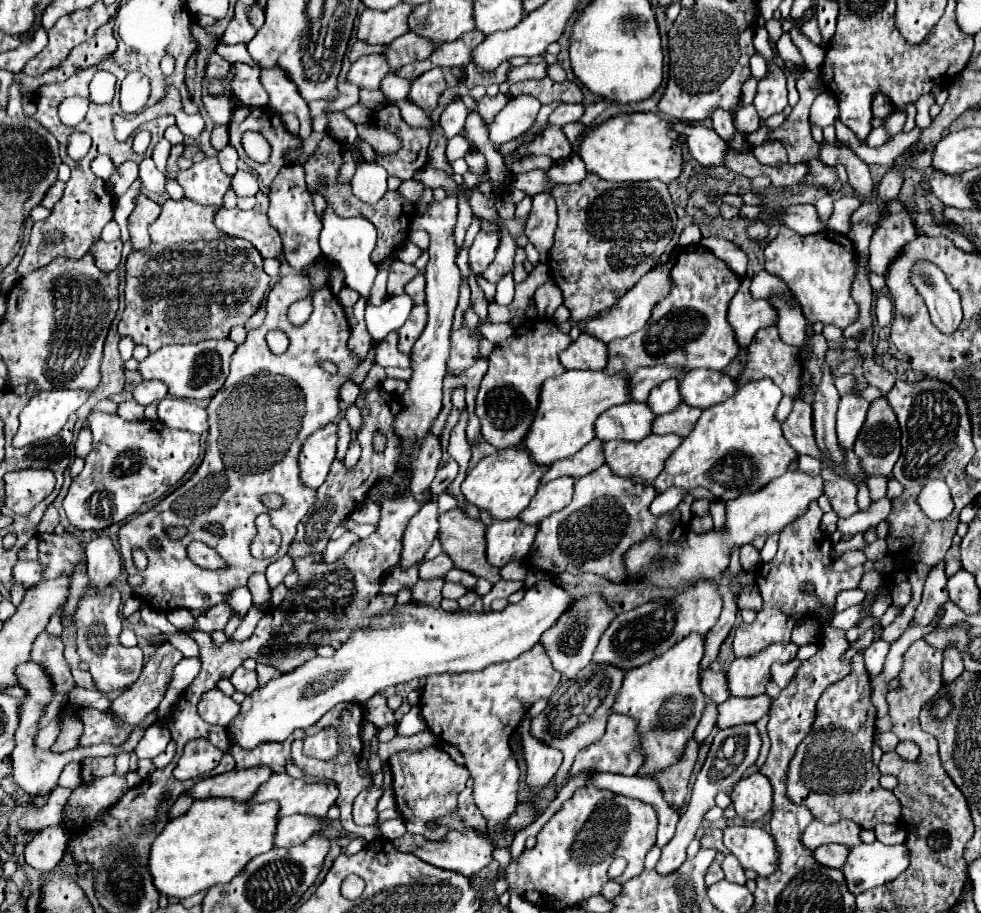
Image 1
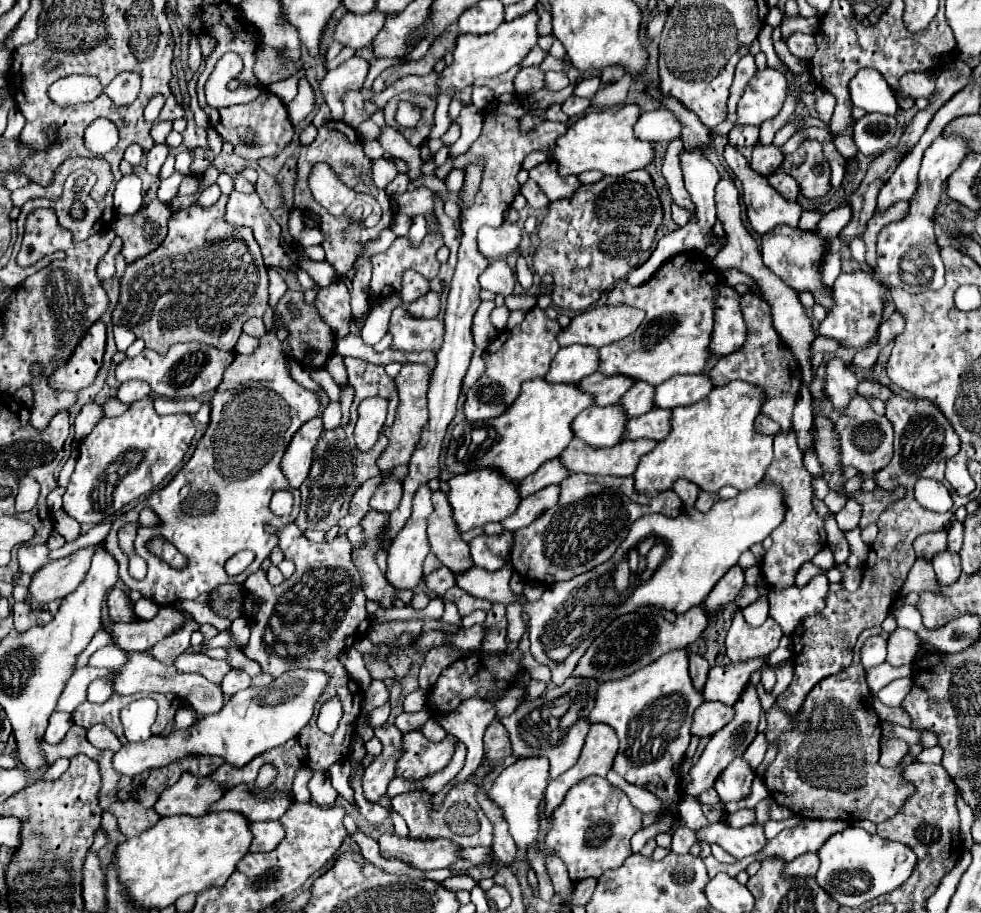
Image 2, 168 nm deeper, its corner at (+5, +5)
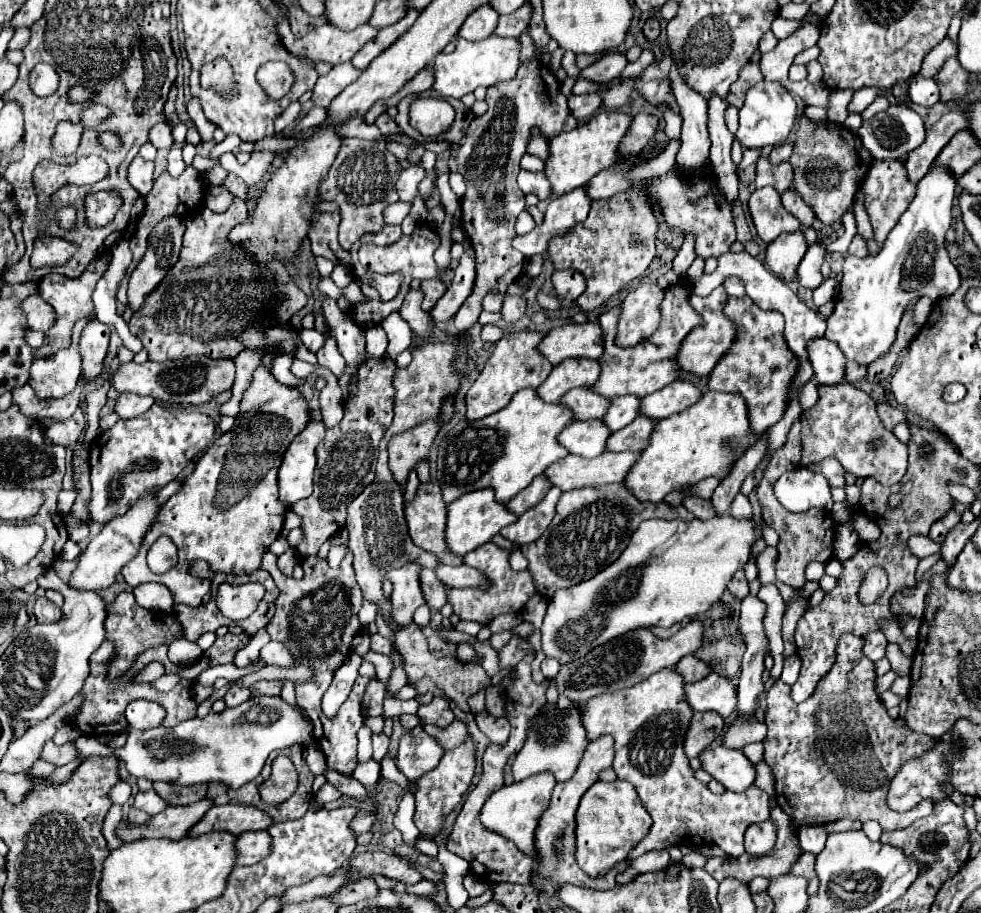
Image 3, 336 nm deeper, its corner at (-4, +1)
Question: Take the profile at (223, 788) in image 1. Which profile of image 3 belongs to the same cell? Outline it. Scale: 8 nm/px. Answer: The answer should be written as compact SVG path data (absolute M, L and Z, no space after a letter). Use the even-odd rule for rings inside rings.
M202 798L194 804L184 804L184 806L168 806L166 810L162 810L160 814L156 814L146 828L132 828L132 824L122 822L118 832L118 838L122 838L122 842L132 842L138 838L184 838L190 828L202 820L202 816L214 806L214 802L210 798Z

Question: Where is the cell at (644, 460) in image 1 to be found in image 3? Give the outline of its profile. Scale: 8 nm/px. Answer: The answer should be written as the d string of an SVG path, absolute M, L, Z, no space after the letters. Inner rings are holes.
M604 452L592 460L568 454L556 464L550 464L544 474L562 492L582 486L602 486L622 482L638 458L640 452Z

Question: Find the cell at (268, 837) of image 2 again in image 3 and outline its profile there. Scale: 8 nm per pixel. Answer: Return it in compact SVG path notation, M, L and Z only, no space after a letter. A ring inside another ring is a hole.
M268 830L244 832L236 840L236 848L240 852L236 864L240 864L240 866L256 864L272 852L272 836L268 834Z

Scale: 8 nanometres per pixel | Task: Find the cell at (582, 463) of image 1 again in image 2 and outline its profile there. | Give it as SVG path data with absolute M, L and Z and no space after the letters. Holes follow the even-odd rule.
M555 458L555 460L549 460L547 464L541 464L541 468L537 472L533 472L531 476L523 478L519 484L517 484L517 492L521 498L545 488L545 486L551 486L551 484L561 484L563 478L567 478L569 472L563 468L563 464Z

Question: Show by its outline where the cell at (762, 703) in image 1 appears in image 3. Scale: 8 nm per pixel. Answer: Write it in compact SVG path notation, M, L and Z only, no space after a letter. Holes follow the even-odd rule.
M696 712L684 740L684 748L690 758L696 758L702 750L710 748L712 742L722 734L724 718L718 712Z

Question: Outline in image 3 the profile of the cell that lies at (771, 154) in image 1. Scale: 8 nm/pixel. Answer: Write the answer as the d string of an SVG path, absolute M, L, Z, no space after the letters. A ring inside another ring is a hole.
M762 156L756 164L756 188L772 186L780 194L792 186L792 166L788 162L772 164L768 156Z

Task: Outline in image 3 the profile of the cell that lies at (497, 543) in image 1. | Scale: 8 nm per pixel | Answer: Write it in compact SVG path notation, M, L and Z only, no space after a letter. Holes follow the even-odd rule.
M492 542L482 544L480 548L468 552L468 556L464 556L464 564L468 564L468 566L480 570L484 576L488 576L492 586L488 590L484 590L484 592L482 590L472 590L472 588L466 588L466 590L448 588L448 602L452 604L454 614L458 614L460 620L476 620L476 622L488 624L498 614L522 612L528 598L532 594L536 594L536 586L532 584L532 578L528 574L516 574L510 568L508 558L510 558L510 552L496 546L496 544L492 544Z

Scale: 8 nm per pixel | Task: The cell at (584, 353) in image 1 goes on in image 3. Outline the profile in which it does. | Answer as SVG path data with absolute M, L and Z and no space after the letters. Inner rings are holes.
M568 358L554 366L550 376L540 384L538 394L544 402L560 402L560 398L578 386L594 386L600 376L598 360Z

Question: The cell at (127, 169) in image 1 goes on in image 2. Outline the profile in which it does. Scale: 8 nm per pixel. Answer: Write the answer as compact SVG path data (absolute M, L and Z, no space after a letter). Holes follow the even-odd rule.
M131 144L131 146L125 150L125 160L131 162L133 166L137 166L137 164L143 160L143 156L145 156L145 152L143 152L143 148L141 148L139 144Z

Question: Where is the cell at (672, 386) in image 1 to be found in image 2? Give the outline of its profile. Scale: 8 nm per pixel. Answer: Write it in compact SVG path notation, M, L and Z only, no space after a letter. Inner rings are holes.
M635 382L633 388L629 388L627 394L619 400L619 406L623 408L623 412L627 412L627 418L641 416L641 414L649 412L651 408L655 408L653 396L655 396L655 388L651 384Z

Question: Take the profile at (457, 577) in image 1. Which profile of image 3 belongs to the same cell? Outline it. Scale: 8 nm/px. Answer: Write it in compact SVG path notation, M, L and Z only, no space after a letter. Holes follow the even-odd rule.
M428 568L422 570L420 582L422 582L422 592L424 592L428 606L434 610L440 610L446 604L446 588L448 586L436 576L434 570L428 570Z

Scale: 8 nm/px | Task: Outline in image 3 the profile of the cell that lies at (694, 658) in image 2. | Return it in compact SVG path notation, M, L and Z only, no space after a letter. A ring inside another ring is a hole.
M694 654L684 656L684 660L680 660L680 664L676 664L676 670L684 676L684 682L704 680L712 672L712 668L706 662L702 662L700 658L696 658Z

